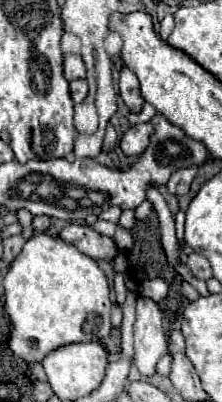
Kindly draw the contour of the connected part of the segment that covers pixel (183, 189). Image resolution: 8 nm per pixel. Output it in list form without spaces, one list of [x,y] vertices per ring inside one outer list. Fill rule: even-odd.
[[[190,165],[190,167],[186,167],[186,169],[174,171],[174,173],[170,175],[168,183],[166,183],[168,191],[174,193],[174,195],[184,195],[184,193],[188,193],[188,191],[190,191],[190,183],[192,183],[196,171],[198,171],[198,165]]]

